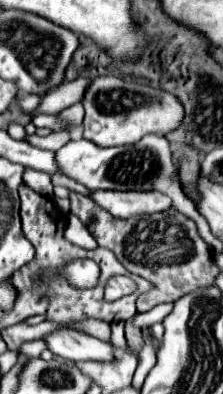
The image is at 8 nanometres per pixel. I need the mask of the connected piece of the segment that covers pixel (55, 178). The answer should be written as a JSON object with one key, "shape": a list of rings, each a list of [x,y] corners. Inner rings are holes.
{"shape":[[[56,173],[56,175],[52,175],[52,183],[54,185],[64,185],[64,187],[68,187],[68,189],[74,189],[74,191],[78,191],[78,193],[88,193],[88,189],[84,187],[84,185],[80,185],[80,183],[76,183],[76,181],[72,181],[70,177],[66,177],[66,175],[60,175],[60,173]]]}

